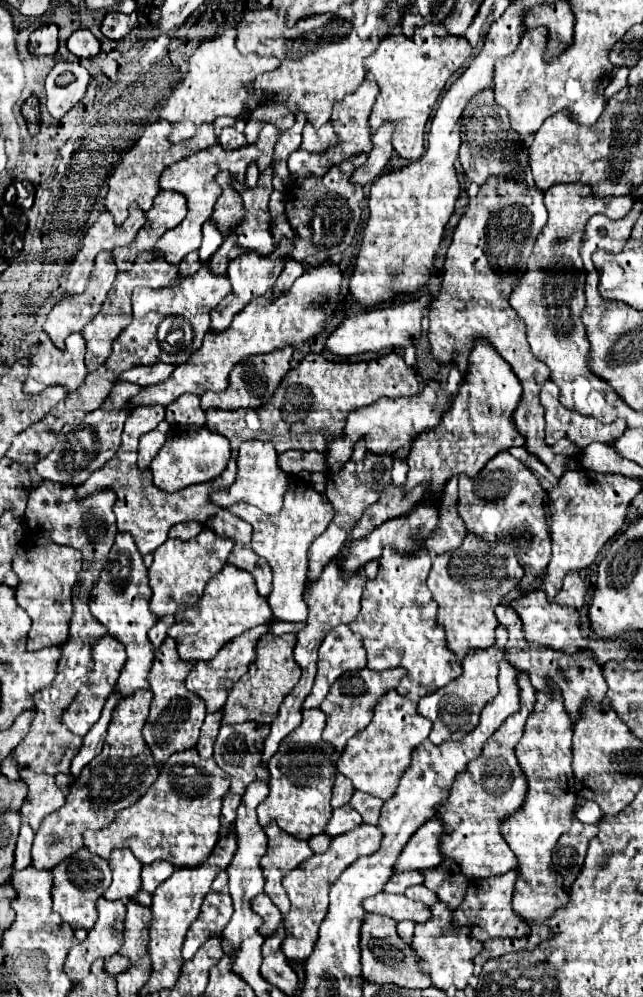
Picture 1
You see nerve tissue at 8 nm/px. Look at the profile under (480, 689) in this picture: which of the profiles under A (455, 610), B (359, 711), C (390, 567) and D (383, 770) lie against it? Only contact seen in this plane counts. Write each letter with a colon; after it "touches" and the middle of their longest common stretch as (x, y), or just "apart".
A: touches (477, 650)
B: apart
C: touches (444, 686)
D: touches (424, 717)

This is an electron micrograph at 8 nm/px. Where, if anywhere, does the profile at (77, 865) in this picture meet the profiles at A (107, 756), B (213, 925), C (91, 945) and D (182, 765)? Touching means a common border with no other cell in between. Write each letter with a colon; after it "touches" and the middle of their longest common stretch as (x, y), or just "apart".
A: touches (66, 858)
B: apart
C: touches (97, 912)
D: touches (95, 854)

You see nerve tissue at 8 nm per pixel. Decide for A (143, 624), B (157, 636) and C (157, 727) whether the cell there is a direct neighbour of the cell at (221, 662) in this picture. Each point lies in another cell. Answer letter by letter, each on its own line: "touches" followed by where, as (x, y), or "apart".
A: apart
B: apart
C: touches (193, 691)

